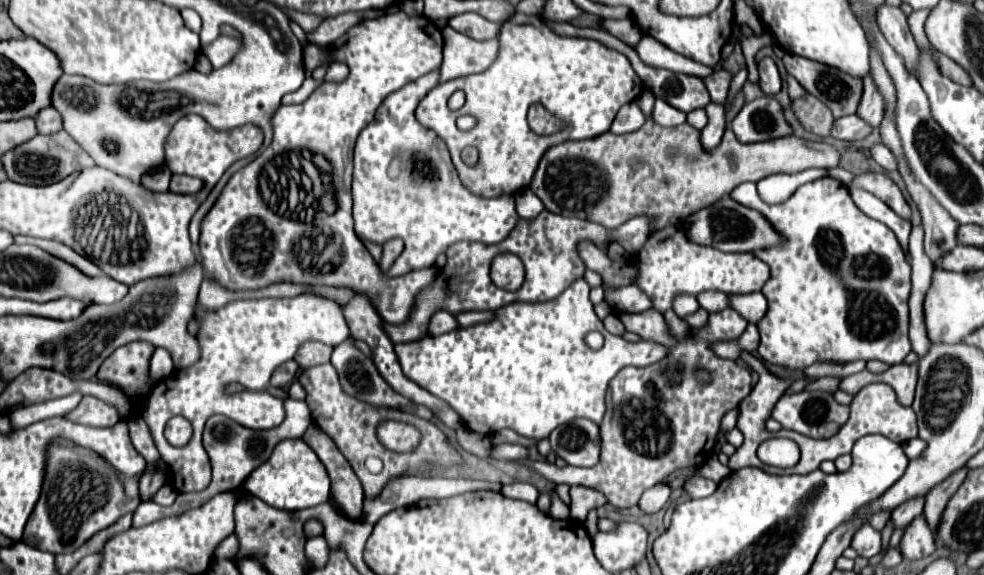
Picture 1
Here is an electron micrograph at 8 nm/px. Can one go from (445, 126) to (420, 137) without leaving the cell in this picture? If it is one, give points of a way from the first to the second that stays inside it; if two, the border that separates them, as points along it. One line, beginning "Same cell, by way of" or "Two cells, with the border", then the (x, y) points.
Two cells, with the border (439, 83), (422, 98), (422, 101), (416, 108), (415, 117), (422, 126), (433, 130), (446, 142), (460, 180)

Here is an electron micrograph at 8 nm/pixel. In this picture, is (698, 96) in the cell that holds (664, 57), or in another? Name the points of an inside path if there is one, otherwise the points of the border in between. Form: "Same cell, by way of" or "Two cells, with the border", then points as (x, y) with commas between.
Two cells, with the border (636, 52), (638, 53), (638, 56), (644, 61), (644, 64), (648, 64), (648, 66), (676, 71), (677, 73), (699, 76), (700, 78), (704, 79)

